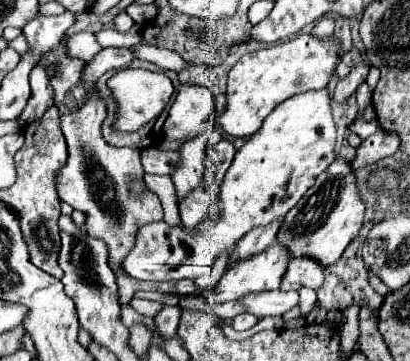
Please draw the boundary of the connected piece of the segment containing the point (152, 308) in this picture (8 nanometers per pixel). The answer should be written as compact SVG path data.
M132 299L132 309L140 315L146 315L146 317L154 317L164 305L162 303L156 303L156 301L144 301L144 299Z

